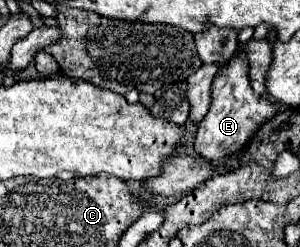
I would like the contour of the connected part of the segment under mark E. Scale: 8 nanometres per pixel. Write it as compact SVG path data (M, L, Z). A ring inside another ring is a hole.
M241 51L231 63L227 63L219 75L213 81L211 87L211 107L205 119L199 123L199 133L195 137L195 151L207 161L219 161L223 157L233 155L241 147L247 145L247 141L253 137L255 129L259 129L267 117L273 117L277 113L275 105L267 101L265 97L259 97L249 89L249 77L245 77L245 57L241 57Z

